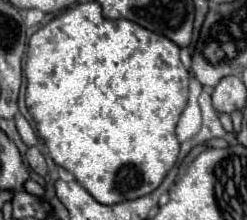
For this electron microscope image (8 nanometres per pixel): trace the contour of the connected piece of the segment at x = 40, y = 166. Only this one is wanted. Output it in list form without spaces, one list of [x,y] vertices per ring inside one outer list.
[[[30,146],[30,148],[28,148],[28,152],[26,152],[26,160],[28,160],[30,168],[32,168],[36,174],[44,176],[44,174],[48,172],[46,162],[44,162],[44,156],[38,152],[38,148],[36,148],[36,146]]]

